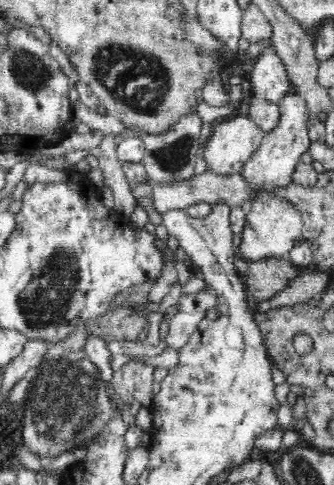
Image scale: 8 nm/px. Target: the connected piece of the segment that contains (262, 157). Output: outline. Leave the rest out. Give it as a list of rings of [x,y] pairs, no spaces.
[[[291,85],[277,101],[277,106],[279,107],[278,123],[265,133],[260,148],[242,169],[242,174],[246,176],[246,180],[250,181],[250,185],[253,185],[253,189],[265,191],[265,193],[272,187],[284,187],[287,183],[293,182],[292,174],[298,162],[301,161],[300,156],[309,151],[311,143],[309,121],[312,115],[304,94]]]

